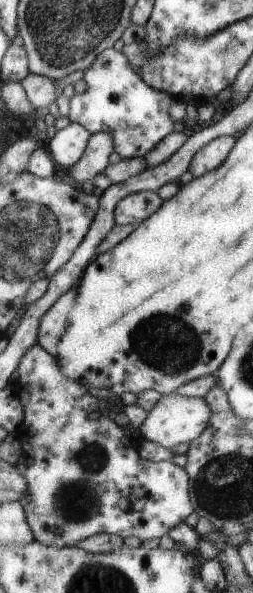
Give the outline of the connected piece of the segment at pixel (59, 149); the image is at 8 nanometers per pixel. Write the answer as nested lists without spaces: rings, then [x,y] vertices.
[[[63,121],[53,138],[46,141],[46,145],[53,160],[69,169],[81,160],[91,135],[81,124]]]

